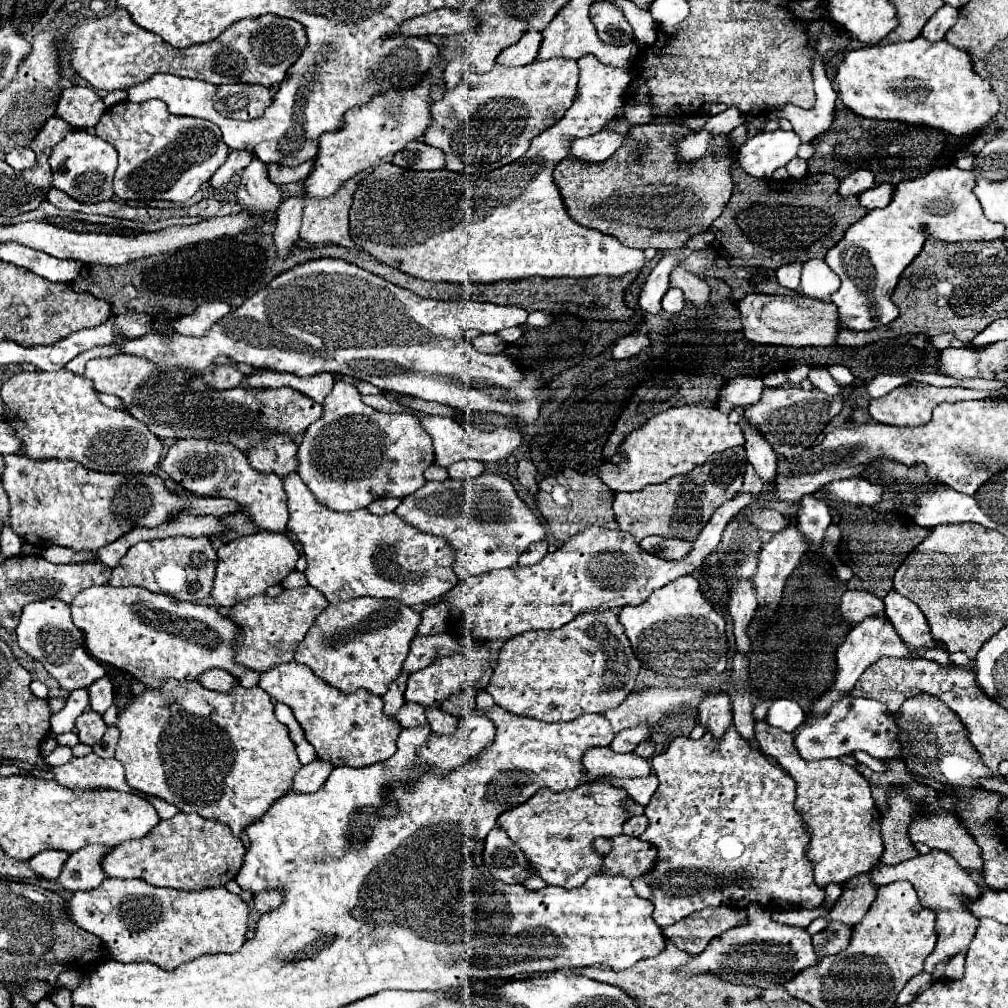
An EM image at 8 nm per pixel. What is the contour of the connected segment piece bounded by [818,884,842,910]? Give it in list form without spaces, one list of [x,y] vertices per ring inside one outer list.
[[[840,884],[826,886],[826,902],[818,910],[830,910],[836,904],[836,900],[840,898],[840,892],[842,892],[842,886]]]

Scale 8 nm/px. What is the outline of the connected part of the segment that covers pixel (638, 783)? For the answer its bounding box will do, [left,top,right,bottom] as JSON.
[594,772,658,806]

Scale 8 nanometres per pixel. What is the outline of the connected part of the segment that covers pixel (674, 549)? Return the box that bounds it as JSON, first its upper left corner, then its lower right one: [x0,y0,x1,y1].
[640,536,692,560]

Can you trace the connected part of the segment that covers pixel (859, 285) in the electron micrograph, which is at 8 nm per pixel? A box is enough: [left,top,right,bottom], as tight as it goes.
[824,166,1004,332]

